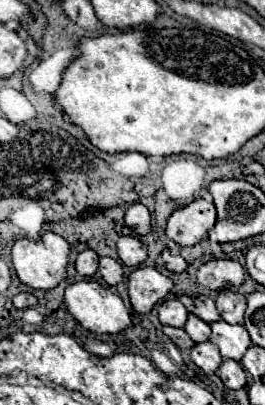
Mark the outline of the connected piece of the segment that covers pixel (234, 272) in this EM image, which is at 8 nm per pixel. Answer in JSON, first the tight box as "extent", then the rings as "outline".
{"extent":[197,259,245,291],"outline":[[[211,259],[197,269],[199,285],[211,291],[239,287],[243,279],[245,279],[245,269],[233,259]]]}

